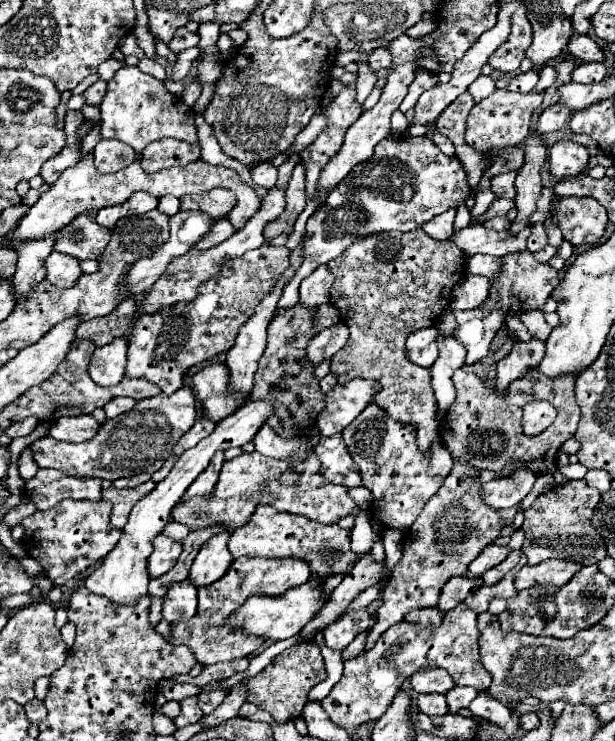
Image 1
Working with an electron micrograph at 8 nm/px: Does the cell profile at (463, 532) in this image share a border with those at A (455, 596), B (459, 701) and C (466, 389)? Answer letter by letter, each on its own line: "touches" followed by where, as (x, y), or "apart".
A: touches (444, 584)
B: apart
C: touches (465, 463)

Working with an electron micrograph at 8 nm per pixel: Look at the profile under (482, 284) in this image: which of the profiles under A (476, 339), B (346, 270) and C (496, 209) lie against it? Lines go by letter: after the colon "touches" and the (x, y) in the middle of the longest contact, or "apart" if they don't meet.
A: touches (466, 309)
B: touches (452, 289)
C: apart

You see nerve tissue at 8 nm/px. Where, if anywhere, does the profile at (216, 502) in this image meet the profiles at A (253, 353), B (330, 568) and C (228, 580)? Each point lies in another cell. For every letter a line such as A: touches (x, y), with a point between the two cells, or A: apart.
A: apart
B: touches (287, 513)
C: apart

